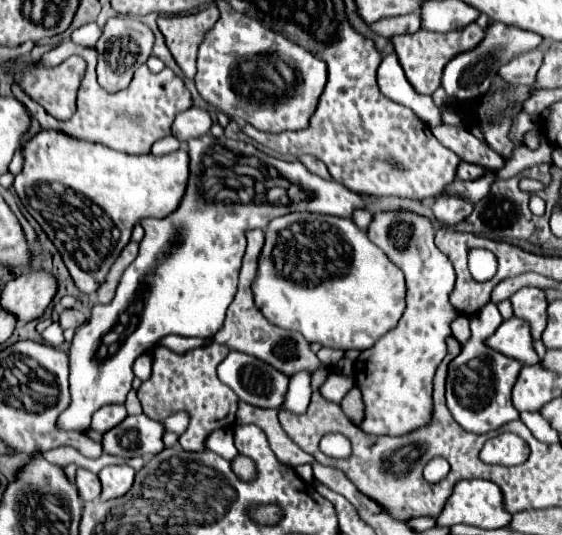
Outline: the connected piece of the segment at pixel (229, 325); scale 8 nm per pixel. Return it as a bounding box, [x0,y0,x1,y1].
[213,229,321,375]

